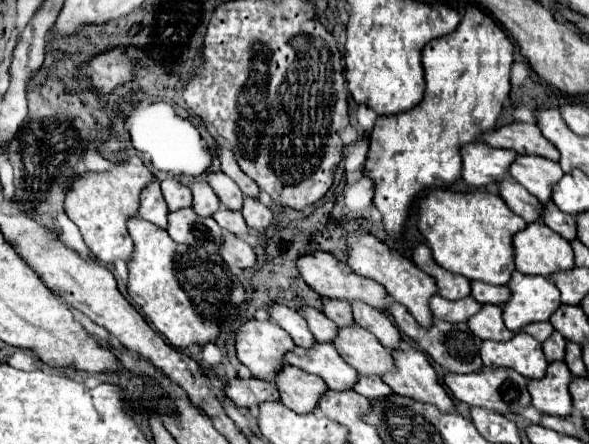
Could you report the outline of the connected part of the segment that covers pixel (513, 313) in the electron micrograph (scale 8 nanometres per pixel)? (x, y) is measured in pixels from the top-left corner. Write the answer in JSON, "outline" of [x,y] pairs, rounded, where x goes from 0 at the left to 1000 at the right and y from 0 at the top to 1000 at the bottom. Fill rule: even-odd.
{"outline":[[[871,615],[868,673],[854,687],[857,736],[871,750],[885,750],[902,727],[932,723],[932,714],[952,691],[949,651],[922,624]]]}

